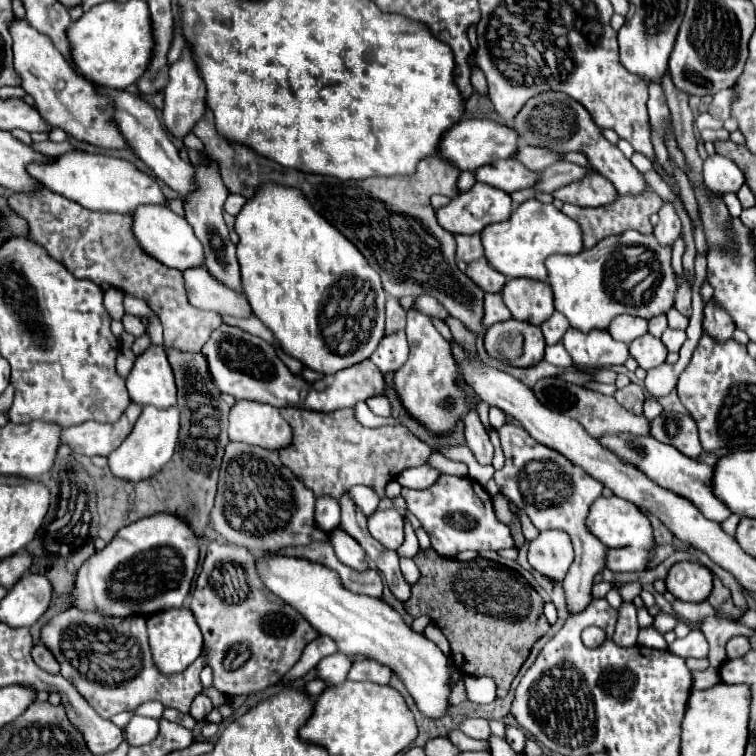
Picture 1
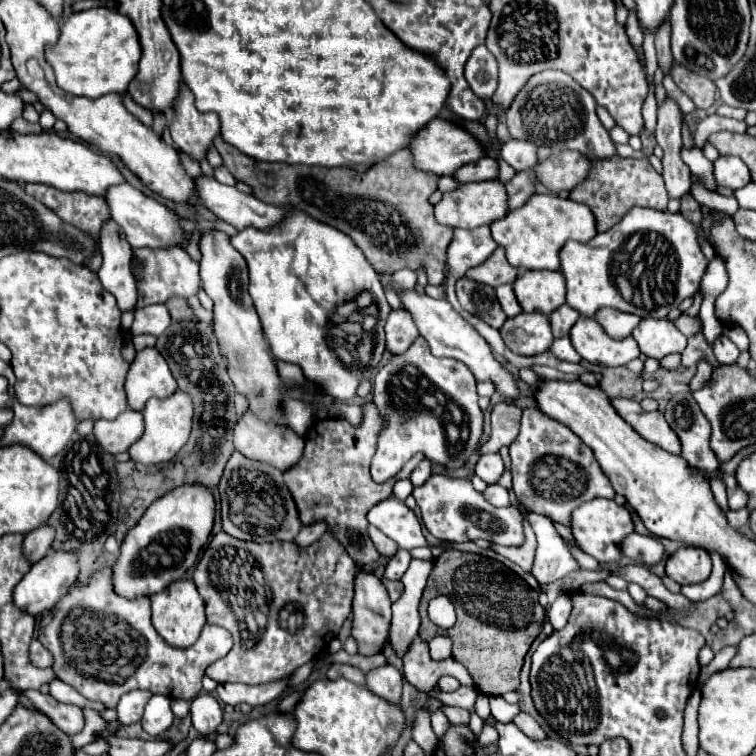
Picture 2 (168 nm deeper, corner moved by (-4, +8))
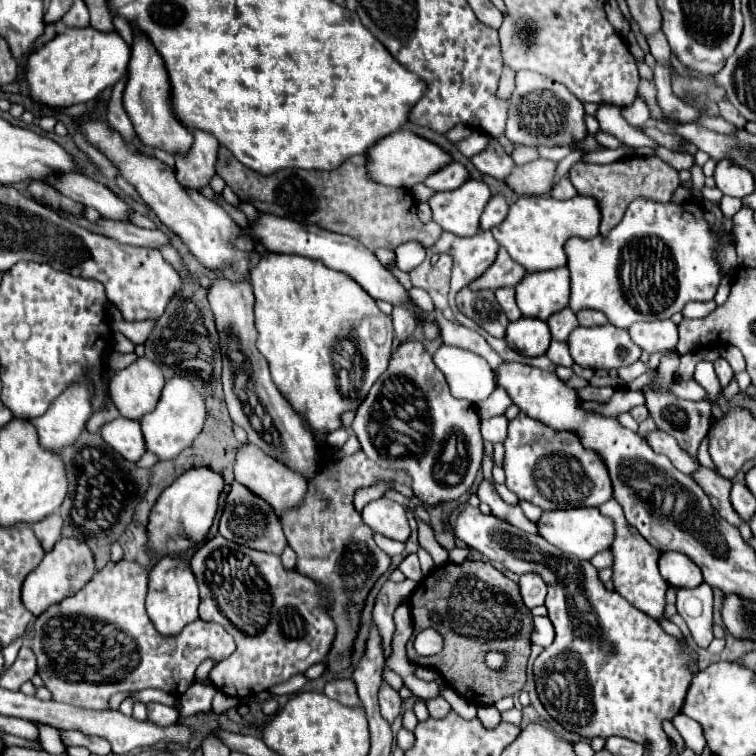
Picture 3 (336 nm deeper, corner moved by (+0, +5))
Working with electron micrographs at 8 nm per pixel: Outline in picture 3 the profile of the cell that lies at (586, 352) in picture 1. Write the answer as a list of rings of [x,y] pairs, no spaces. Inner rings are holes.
[[[612,324],[584,328],[578,326],[568,338],[574,362],[590,370],[612,370],[630,366],[640,360],[642,350],[630,340],[628,330],[614,328]]]

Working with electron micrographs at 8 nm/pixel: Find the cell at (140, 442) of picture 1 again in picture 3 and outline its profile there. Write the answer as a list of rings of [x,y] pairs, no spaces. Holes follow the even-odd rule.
[[[174,376],[166,380],[156,410],[140,420],[142,432],[146,436],[146,450],[160,456],[160,460],[176,458],[184,448],[188,448],[196,440],[198,432],[202,432],[204,418],[206,404],[202,400],[202,394],[194,388],[194,384],[190,384],[190,380],[186,380],[184,376]]]

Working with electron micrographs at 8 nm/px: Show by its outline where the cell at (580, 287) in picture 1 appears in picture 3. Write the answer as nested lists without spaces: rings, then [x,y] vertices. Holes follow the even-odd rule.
[[[636,198],[622,222],[610,230],[608,236],[596,236],[590,240],[584,238],[570,238],[566,242],[566,254],[568,254],[568,268],[570,268],[570,308],[574,312],[592,308],[602,312],[610,324],[618,328],[630,328],[634,322],[646,320],[664,320],[670,318],[676,312],[682,312],[682,308],[692,300],[712,300],[718,284],[722,280],[722,266],[716,260],[716,244],[736,244],[732,234],[716,234],[712,226],[704,218],[704,206],[698,198],[690,200],[690,208],[686,204],[674,204],[674,202],[654,202],[650,198]]]

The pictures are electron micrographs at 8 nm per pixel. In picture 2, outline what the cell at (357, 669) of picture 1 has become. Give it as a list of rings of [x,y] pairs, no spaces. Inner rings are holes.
[[[386,663],[366,673],[366,687],[372,693],[384,697],[386,701],[396,703],[400,701],[400,695],[402,695],[402,675],[394,665]]]

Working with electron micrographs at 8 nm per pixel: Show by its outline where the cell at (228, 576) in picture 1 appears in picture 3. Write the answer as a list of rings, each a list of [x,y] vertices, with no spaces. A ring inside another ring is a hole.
[[[218,534],[194,552],[190,564],[200,586],[200,618],[222,624],[234,636],[238,646],[230,660],[220,660],[210,672],[210,680],[220,692],[234,698],[248,698],[252,692],[262,692],[294,674],[304,674],[312,664],[326,658],[336,628],[324,608],[324,590],[296,570],[284,570],[278,556],[234,544]],[[302,644],[308,644],[310,652],[304,660],[298,660],[296,650]]]

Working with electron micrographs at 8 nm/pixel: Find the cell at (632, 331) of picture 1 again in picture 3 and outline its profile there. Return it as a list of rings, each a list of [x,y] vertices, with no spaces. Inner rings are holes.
[[[580,310],[580,312],[576,312],[576,318],[578,318],[580,326],[602,326],[608,322],[606,316],[596,310]]]

